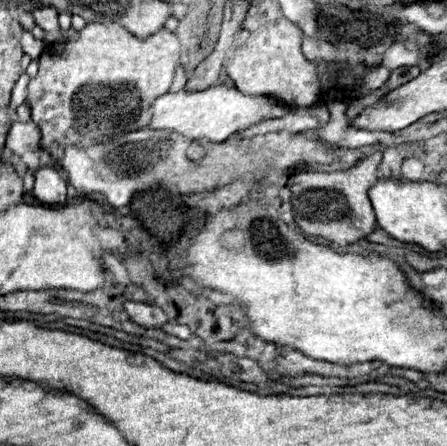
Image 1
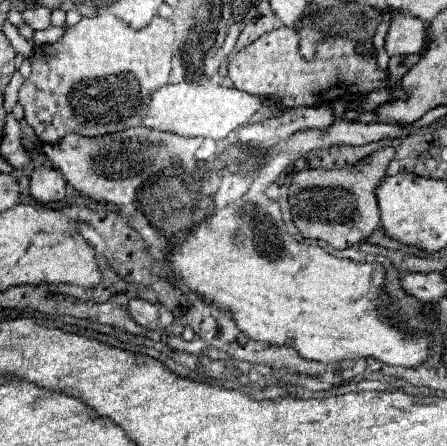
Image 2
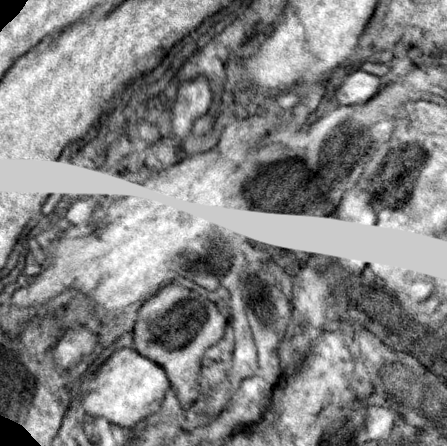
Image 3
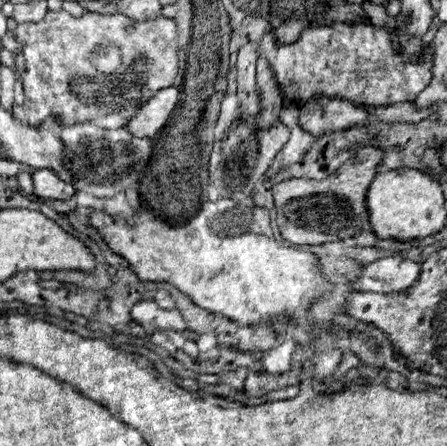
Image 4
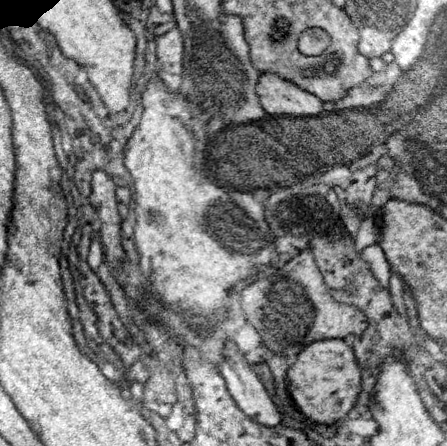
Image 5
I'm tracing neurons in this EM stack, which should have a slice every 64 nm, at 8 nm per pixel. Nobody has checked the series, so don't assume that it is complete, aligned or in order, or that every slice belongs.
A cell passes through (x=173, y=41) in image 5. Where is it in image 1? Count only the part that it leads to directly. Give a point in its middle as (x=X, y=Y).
(x=49, y=188)

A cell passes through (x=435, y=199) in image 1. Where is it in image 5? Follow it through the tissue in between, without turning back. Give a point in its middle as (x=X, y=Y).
(x=324, y=383)

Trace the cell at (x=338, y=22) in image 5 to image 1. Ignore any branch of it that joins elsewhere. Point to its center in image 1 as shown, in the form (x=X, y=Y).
(x=106, y=86)

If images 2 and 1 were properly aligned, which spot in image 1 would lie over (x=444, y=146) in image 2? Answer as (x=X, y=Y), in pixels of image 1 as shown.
(x=428, y=151)

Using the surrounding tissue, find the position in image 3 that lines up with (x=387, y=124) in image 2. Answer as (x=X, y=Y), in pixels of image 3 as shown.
(x=211, y=424)

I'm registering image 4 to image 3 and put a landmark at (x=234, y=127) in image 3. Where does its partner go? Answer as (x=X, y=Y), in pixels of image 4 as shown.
(x=147, y=272)

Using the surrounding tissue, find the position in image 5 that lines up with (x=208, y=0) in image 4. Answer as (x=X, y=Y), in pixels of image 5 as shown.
(x=405, y=102)

